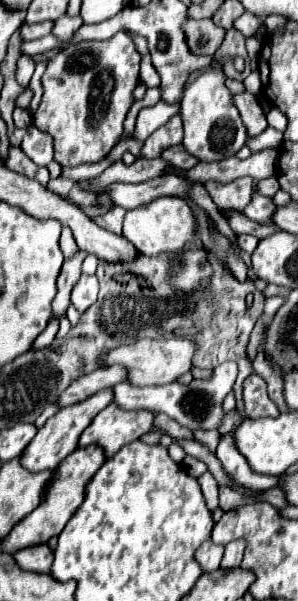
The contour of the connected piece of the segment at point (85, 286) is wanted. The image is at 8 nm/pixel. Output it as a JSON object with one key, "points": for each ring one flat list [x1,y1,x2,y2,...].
{"points":[[82,276,74,290,72,290,72,306,84,314,96,300,96,294,98,294,98,280,96,276]]}

